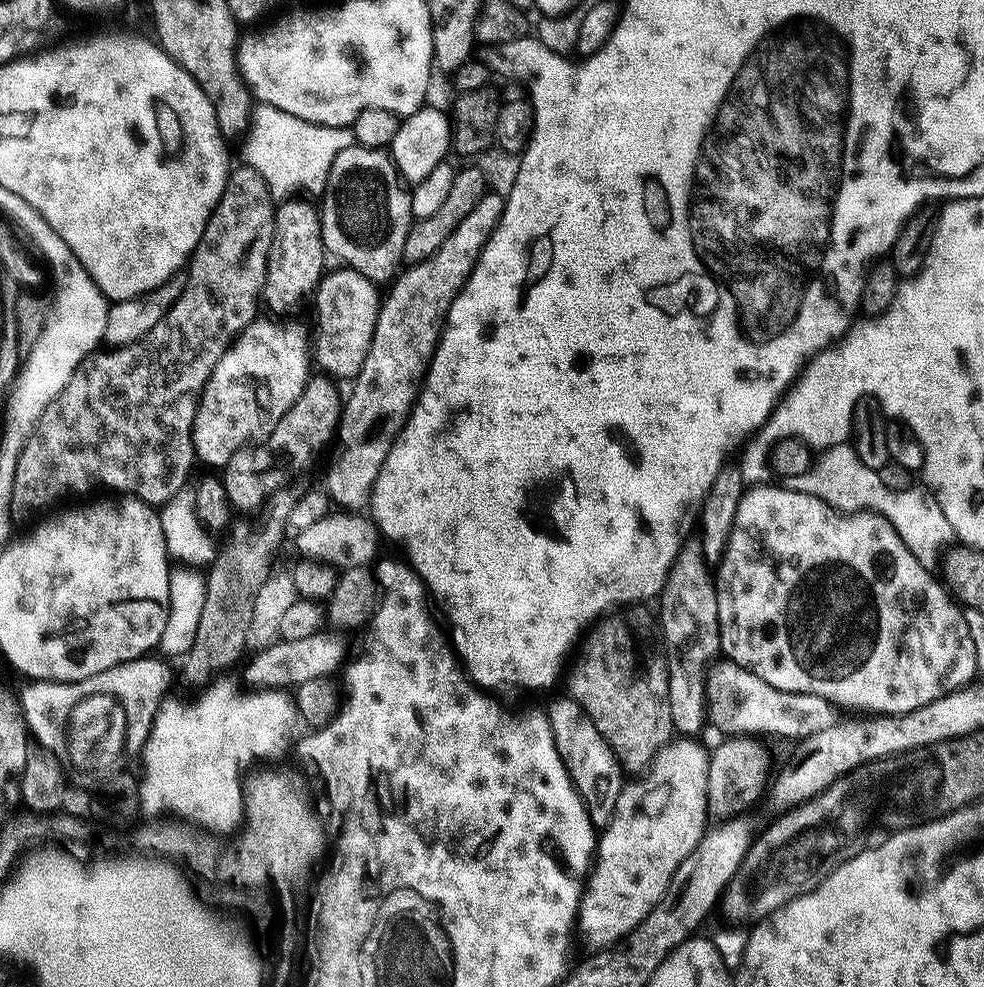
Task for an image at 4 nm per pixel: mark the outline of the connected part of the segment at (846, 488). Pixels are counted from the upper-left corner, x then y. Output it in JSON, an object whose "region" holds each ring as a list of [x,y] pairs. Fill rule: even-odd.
{"region":[[[848,442],[823,449],[801,476],[791,477],[790,487],[814,494],[828,504],[881,513],[896,527],[910,554],[929,566],[937,563],[938,555],[949,543],[947,540],[951,541],[954,536],[946,514],[942,514],[942,506],[938,506],[931,492],[920,486],[913,486],[910,490],[890,490],[890,486],[882,482],[879,471],[866,466],[866,462],[858,458],[855,448]]]}

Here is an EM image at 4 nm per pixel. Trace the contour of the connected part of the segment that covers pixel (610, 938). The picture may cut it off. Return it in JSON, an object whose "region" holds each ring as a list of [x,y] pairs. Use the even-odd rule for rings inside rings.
{"region":[[[703,730],[694,738],[673,738],[656,751],[651,763],[643,774],[621,787],[614,814],[607,828],[599,833],[596,850],[590,871],[586,877],[583,893],[578,907],[578,930],[580,940],[592,946],[611,946],[629,936],[658,906],[662,894],[670,886],[670,878],[682,866],[682,862],[698,846],[698,838],[714,826],[714,798],[712,763],[715,763],[718,742]]]}

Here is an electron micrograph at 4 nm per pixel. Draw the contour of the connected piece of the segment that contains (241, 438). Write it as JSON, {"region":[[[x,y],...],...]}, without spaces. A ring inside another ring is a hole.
{"region":[[[257,318],[240,331],[232,345],[218,358],[218,366],[210,374],[200,395],[192,422],[192,445],[199,463],[213,464],[217,470],[223,469],[226,462],[236,452],[245,447],[247,440],[255,436],[267,437],[278,426],[282,414],[298,402],[310,375],[310,332],[300,324],[283,324],[280,320]]]}

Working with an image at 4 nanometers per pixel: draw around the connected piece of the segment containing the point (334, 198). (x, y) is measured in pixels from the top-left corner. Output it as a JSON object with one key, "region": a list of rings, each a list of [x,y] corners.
{"region":[[[353,143],[351,148],[342,150],[342,154],[334,156],[334,166],[326,169],[322,199],[324,201],[319,201],[318,211],[320,233],[324,239],[325,249],[331,255],[333,252],[340,259],[341,265],[354,269],[368,280],[391,281],[401,267],[408,229],[414,223],[409,189],[391,155],[385,149],[364,148],[358,143]]]}

